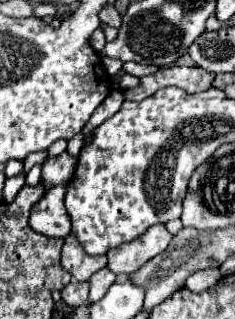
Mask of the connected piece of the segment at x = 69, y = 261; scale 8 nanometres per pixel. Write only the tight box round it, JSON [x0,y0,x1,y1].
[61,232,107,280]

